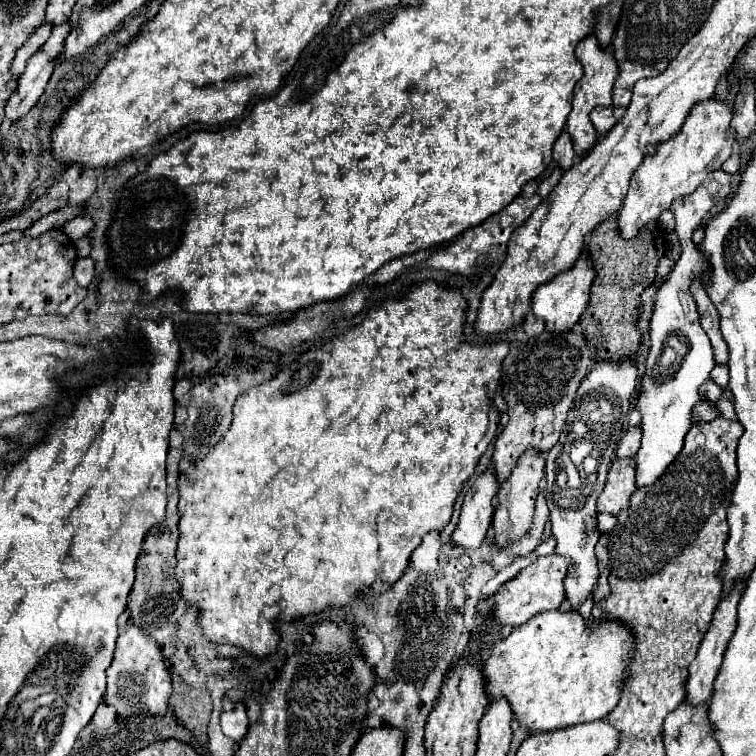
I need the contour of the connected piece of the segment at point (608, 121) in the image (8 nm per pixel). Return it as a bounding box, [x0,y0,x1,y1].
[592,107,616,135]

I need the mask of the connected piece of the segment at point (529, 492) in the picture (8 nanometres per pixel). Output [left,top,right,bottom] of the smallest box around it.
[494,449,546,547]

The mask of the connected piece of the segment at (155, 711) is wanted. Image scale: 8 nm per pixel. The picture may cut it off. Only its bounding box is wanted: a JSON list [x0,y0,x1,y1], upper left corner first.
[106,623,172,715]

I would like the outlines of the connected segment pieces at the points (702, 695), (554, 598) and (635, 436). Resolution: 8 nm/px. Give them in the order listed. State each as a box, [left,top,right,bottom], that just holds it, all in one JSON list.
[[686,585,744,703],[476,555,570,627],[616,425,642,459]]

